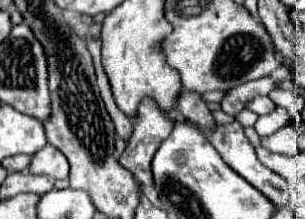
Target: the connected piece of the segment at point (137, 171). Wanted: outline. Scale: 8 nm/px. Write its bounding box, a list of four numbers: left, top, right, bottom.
[120,98,176,184]

